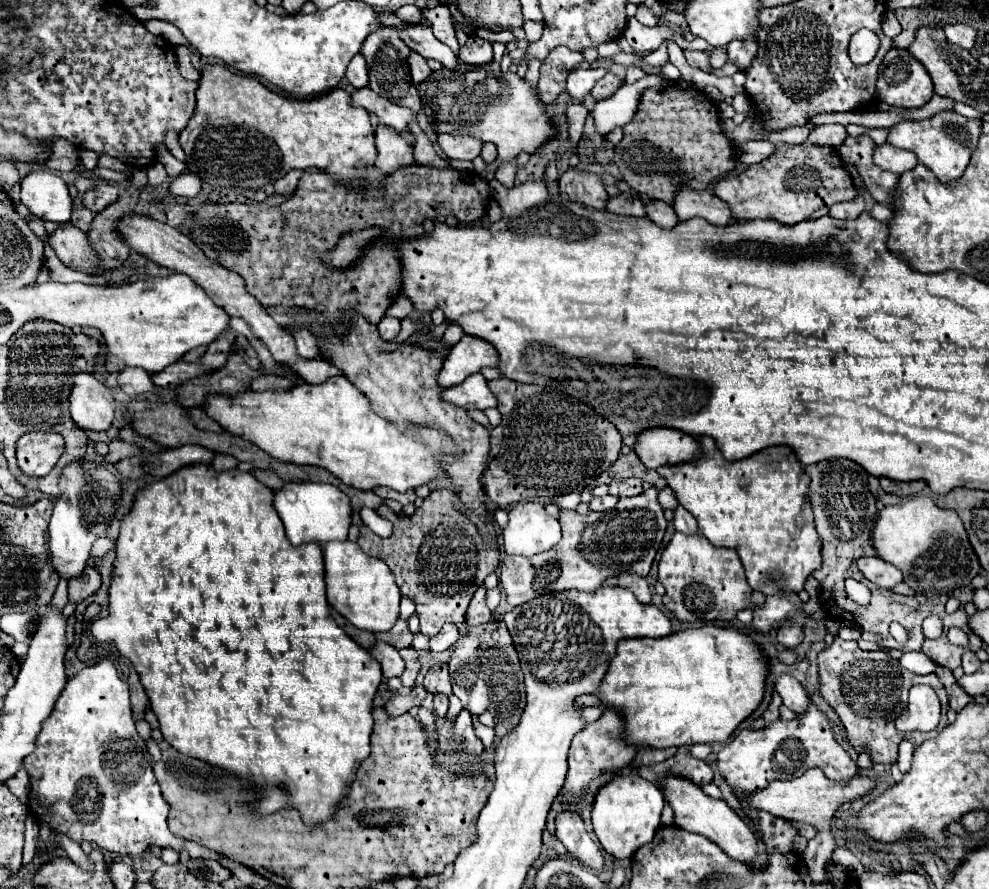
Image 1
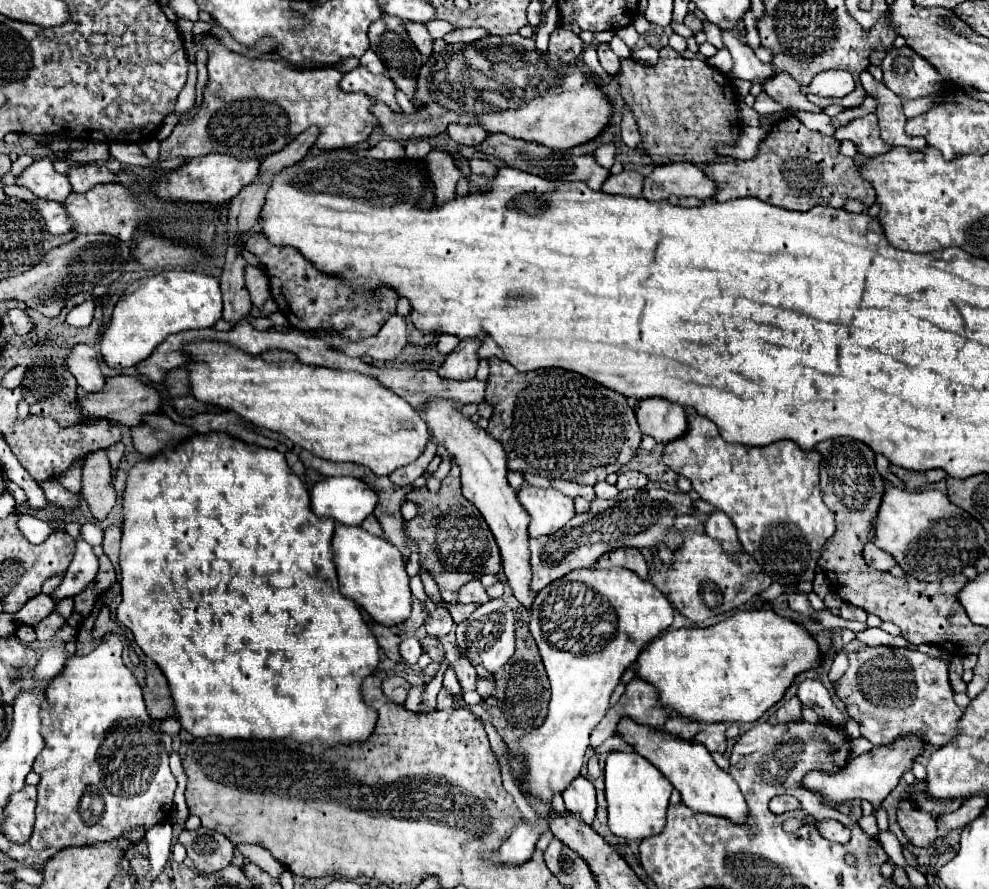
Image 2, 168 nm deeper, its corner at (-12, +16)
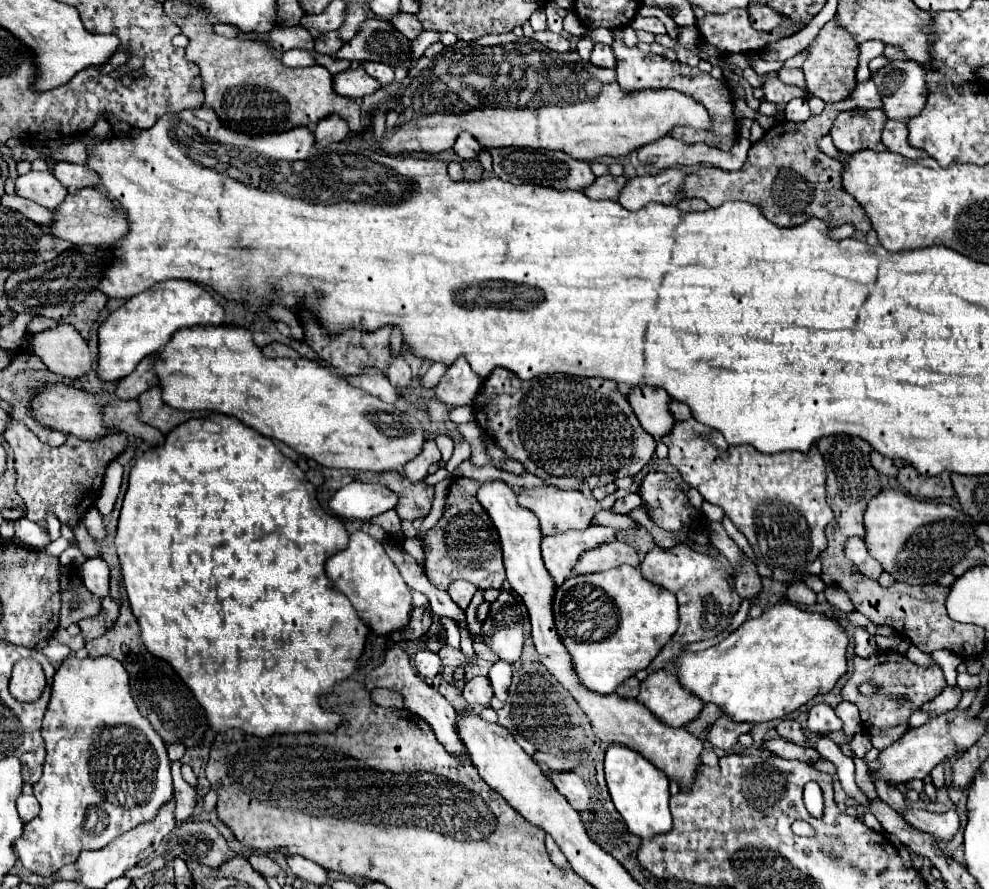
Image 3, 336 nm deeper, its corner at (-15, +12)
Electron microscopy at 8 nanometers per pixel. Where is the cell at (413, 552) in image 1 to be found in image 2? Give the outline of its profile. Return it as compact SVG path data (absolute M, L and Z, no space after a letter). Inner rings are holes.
M452 464L450 474L442 480L438 492L428 492L428 488L418 488L408 494L408 500L424 508L424 516L416 516L406 524L406 536L414 538L420 548L420 566L434 578L444 602L456 604L456 592L466 582L478 580L484 574L498 574L502 560L498 544L480 516L478 508L470 504L460 492L460 468Z

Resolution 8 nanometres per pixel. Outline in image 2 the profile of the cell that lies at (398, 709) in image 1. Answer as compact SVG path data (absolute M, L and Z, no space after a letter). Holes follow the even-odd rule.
M392 676L392 678L384 678L382 680L382 692L388 700L396 702L396 704L404 704L406 696L408 696L408 690L410 690L410 684L400 678L400 676Z

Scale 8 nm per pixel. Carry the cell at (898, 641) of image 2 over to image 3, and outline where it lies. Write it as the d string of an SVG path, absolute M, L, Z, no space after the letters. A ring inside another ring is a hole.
M935 650L935 652L931 652L929 656L931 656L931 660L933 660L937 666L941 666L941 670L943 670L943 674L945 674L945 678L947 678L947 684L949 684L949 686L955 686L955 684L957 684L957 682L955 682L955 678L957 678L957 666L961 664L961 658L955 656L955 654L949 652L949 650Z

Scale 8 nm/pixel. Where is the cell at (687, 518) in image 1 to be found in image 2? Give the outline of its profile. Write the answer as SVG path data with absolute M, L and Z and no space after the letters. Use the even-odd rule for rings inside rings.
M716 512L716 514L708 516L708 522L704 524L704 528L706 528L706 534L710 538L714 538L714 540L718 540L722 544L726 554L740 554L740 552L744 552L742 544L738 540L734 522L724 512Z

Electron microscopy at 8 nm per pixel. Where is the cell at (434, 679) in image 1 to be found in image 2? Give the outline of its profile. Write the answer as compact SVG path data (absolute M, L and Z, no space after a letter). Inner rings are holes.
M458 658L458 662L452 664L452 668L456 670L456 676L460 680L460 686L462 690L476 690L476 682L478 682L478 674L474 670L474 666L464 660L464 658Z

